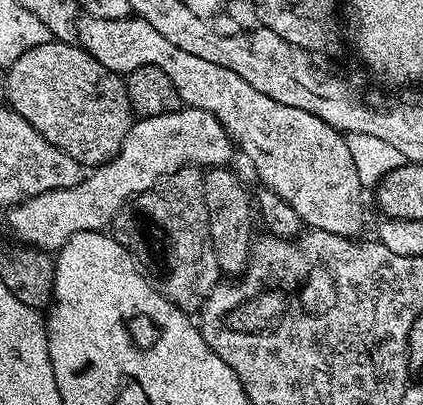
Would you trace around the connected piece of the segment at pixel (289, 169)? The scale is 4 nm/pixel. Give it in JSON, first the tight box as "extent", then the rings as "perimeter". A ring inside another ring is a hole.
{"extent":[77,17,364,237],"perimeter":[[[82,17],[77,20],[80,45],[100,65],[109,71],[116,71],[125,77],[130,72],[144,65],[152,65],[156,69],[164,69],[170,80],[176,85],[176,93],[183,104],[196,109],[204,109],[212,113],[220,121],[222,128],[230,134],[237,150],[246,154],[254,171],[263,179],[267,188],[284,197],[292,209],[302,219],[307,228],[336,233],[347,237],[358,237],[362,231],[362,194],[364,188],[360,176],[356,174],[356,165],[352,162],[352,152],[348,150],[346,135],[332,125],[320,121],[320,117],[312,117],[312,113],[304,113],[304,109],[292,109],[292,105],[280,105],[280,101],[272,101],[272,97],[264,97],[260,89],[252,89],[244,77],[232,73],[232,69],[224,69],[224,65],[212,65],[212,61],[204,61],[192,53],[184,53],[184,49],[176,49],[172,41],[167,41],[161,33],[156,33],[148,21],[137,17],[124,19],[96,19]]]}

